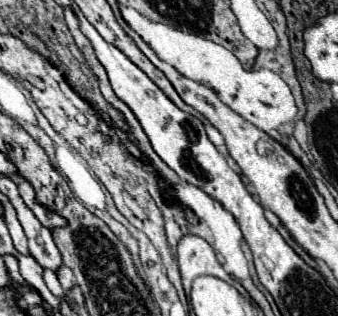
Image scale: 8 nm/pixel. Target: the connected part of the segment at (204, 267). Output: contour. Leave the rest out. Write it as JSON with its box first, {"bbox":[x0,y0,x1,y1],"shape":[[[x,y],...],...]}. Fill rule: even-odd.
{"bbox":[178,235,226,295],"shape":[[[186,235],[180,239],[178,265],[180,265],[180,275],[182,275],[186,295],[190,293],[192,281],[200,275],[214,275],[214,277],[226,279],[226,271],[218,263],[212,247],[206,245],[206,241],[196,235]]]}

